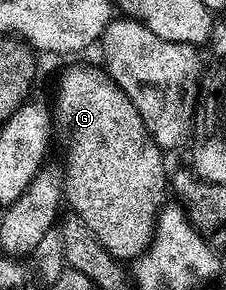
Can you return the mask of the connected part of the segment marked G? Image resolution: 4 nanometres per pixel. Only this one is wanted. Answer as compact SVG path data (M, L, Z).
M70 67L59 77L58 96L52 104L52 123L57 138L59 135L66 146L60 176L65 206L92 229L96 241L104 245L109 255L119 261L136 259L154 236L154 222L164 206L166 191L168 195L168 171L166 175L166 167L162 164L163 148L148 133L136 105L128 101L105 70L97 71L94 67Z

